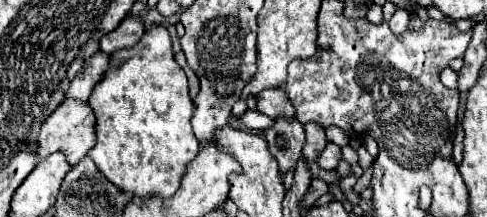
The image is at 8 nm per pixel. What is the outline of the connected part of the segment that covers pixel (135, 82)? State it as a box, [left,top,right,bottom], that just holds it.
[88,27,200,197]

